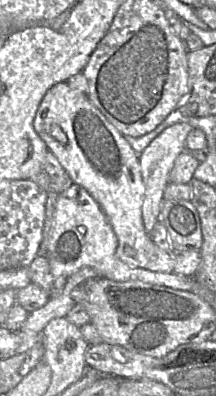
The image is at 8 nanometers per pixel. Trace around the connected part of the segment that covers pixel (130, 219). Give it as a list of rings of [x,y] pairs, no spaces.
[[[60,82],[52,86],[44,95],[38,110],[36,112],[36,116],[34,118],[34,129],[36,133],[40,136],[40,138],[46,143],[47,148],[50,152],[52,152],[63,168],[66,170],[68,175],[74,184],[78,184],[82,186],[84,189],[88,191],[88,193],[97,201],[97,203],[102,208],[104,214],[106,215],[109,223],[111,224],[117,238],[118,238],[118,246],[116,249],[116,256],[129,265],[130,267],[144,268],[151,271],[156,272],[164,272],[164,273],[172,273],[174,272],[175,267],[175,258],[173,252],[168,252],[160,249],[152,240],[150,234],[145,231],[143,218],[142,218],[142,204],[145,192],[145,186],[142,179],[141,167],[139,163],[139,154],[136,153],[126,138],[106,119],[106,117],[90,102],[88,96],[86,94],[79,93],[70,88],[67,82]]]

